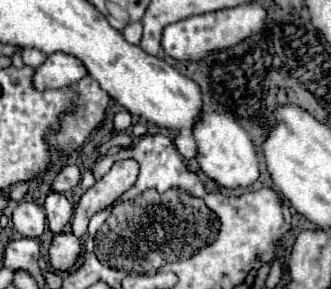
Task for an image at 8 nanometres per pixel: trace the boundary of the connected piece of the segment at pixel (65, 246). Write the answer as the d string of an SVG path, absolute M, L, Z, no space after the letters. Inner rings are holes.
M61 232L55 234L51 248L49 248L49 262L53 266L53 270L57 272L65 272L71 270L79 258L81 252L81 242L77 236L73 236L71 232Z

